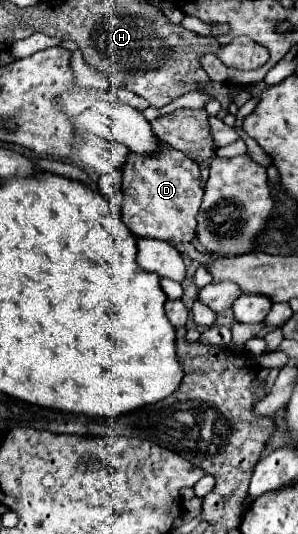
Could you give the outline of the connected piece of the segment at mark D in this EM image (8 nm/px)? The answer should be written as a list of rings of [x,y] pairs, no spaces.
[[[162,143],[160,153],[154,157],[132,155],[122,171],[122,219],[128,229],[138,237],[172,239],[178,243],[192,241],[196,237],[196,213],[202,203],[200,167],[192,163],[180,151]]]

